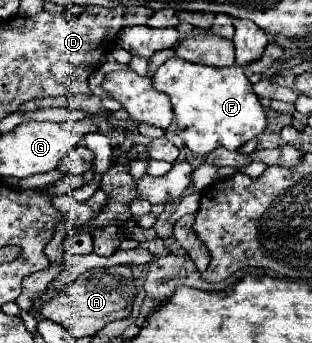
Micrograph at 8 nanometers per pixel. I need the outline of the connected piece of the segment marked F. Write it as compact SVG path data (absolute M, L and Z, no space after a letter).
M171 57L155 71L153 87L169 95L177 117L179 137L193 153L207 155L219 145L225 149L239 149L245 141L267 129L267 109L261 105L251 81L237 63L227 69L217 69Z

